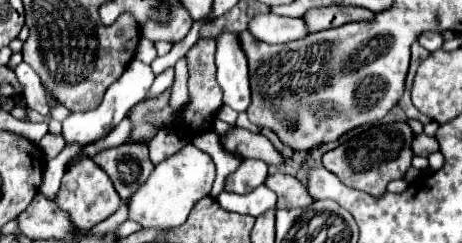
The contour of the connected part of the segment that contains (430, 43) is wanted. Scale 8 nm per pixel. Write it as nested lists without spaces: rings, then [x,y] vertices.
[[[421,33],[419,35],[419,45],[421,47],[425,47],[427,51],[437,51],[437,49],[441,49],[441,45],[443,45],[443,37],[441,37],[441,33]]]

